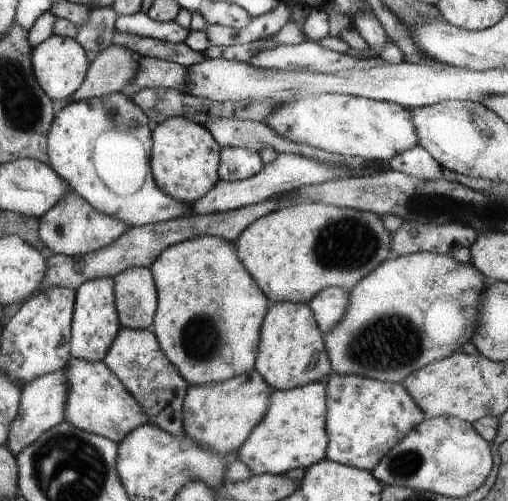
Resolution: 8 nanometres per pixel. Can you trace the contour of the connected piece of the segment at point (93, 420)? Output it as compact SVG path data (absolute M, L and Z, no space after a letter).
M71 357L64 368L67 369L69 391L67 391L63 422L119 444L135 427L149 421L149 416L143 411L143 407L134 400L133 395L125 389L104 361L91 362Z

